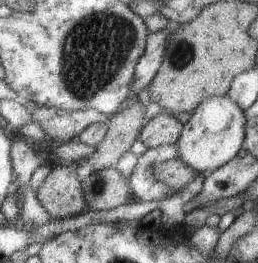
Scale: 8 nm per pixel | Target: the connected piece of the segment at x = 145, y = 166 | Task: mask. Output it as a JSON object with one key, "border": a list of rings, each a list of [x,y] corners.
{"border":[[[163,144],[158,148],[147,148],[141,156],[132,158],[134,170],[130,182],[134,200],[158,201],[177,192],[160,181],[153,170],[154,165],[175,158],[180,158],[180,156],[178,149],[173,144]]]}

